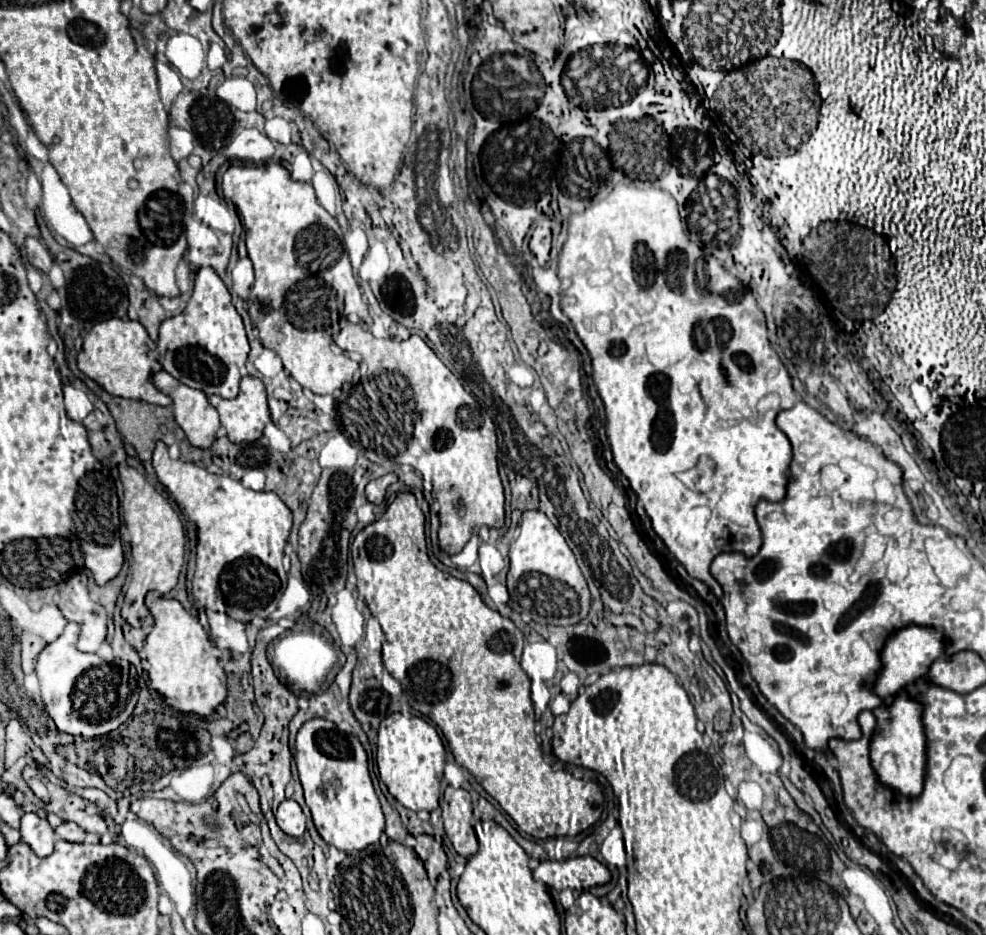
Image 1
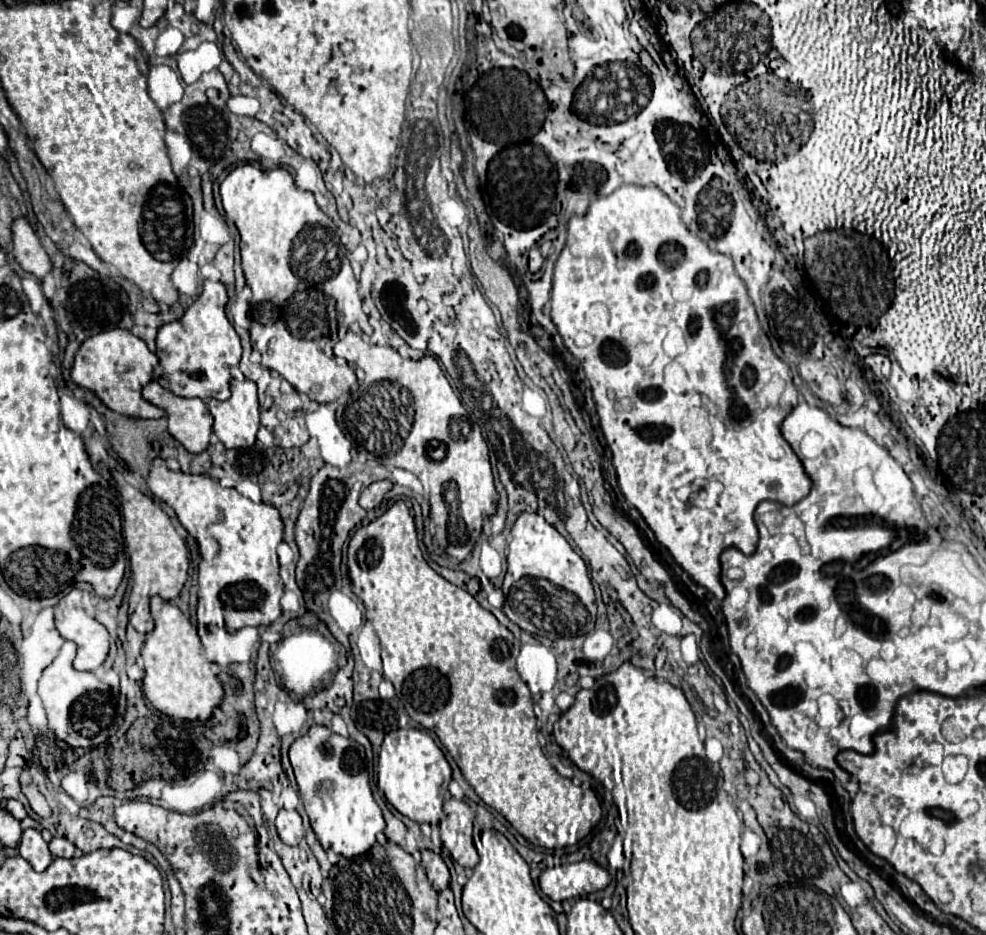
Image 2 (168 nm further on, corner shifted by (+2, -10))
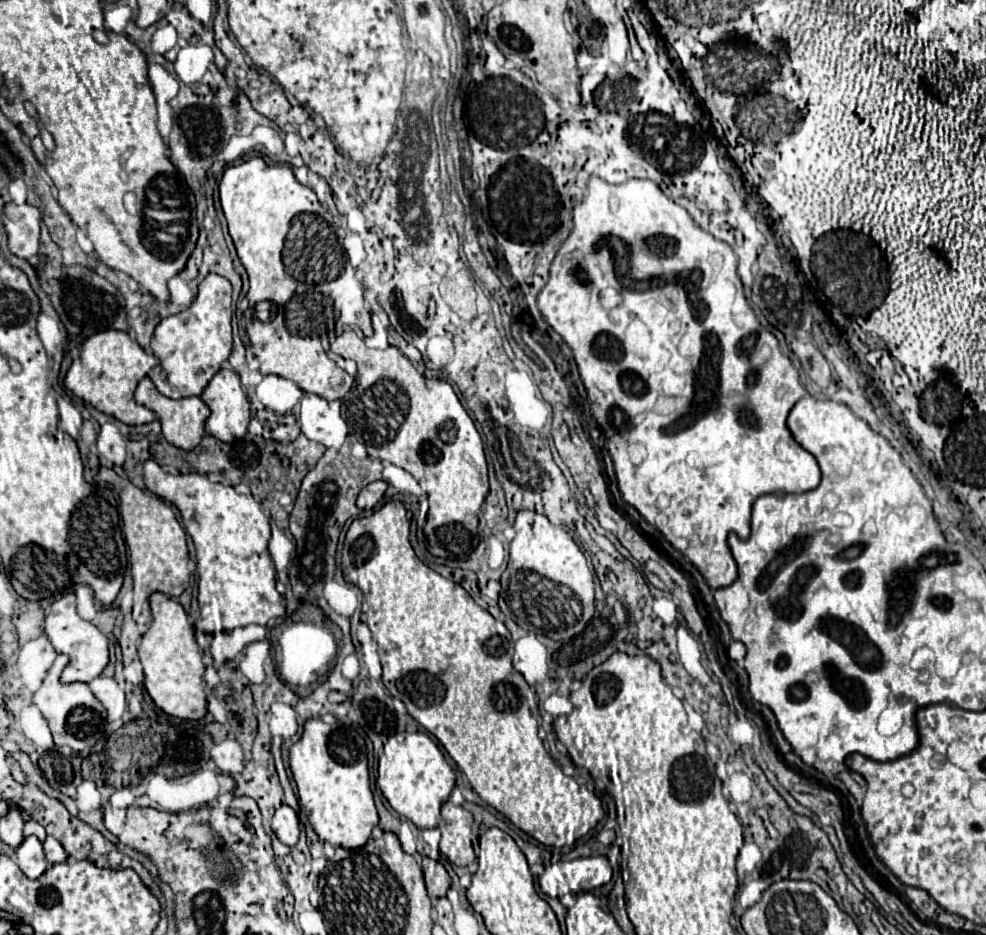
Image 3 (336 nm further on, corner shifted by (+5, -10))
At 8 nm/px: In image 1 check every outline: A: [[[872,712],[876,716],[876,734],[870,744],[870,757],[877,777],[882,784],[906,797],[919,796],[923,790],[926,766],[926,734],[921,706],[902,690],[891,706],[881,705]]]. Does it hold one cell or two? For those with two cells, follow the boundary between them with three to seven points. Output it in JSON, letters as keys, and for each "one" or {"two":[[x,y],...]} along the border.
{"A":"one"}

